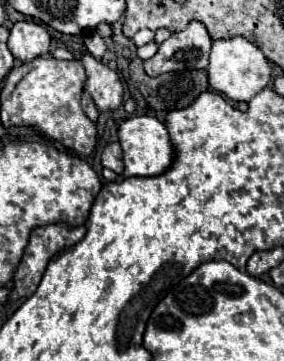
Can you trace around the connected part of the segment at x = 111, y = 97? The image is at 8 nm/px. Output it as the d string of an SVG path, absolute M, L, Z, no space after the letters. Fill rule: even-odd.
M83 55L81 63L87 73L85 89L91 93L97 109L101 113L115 111L123 101L123 85L119 81L119 75L91 55Z

